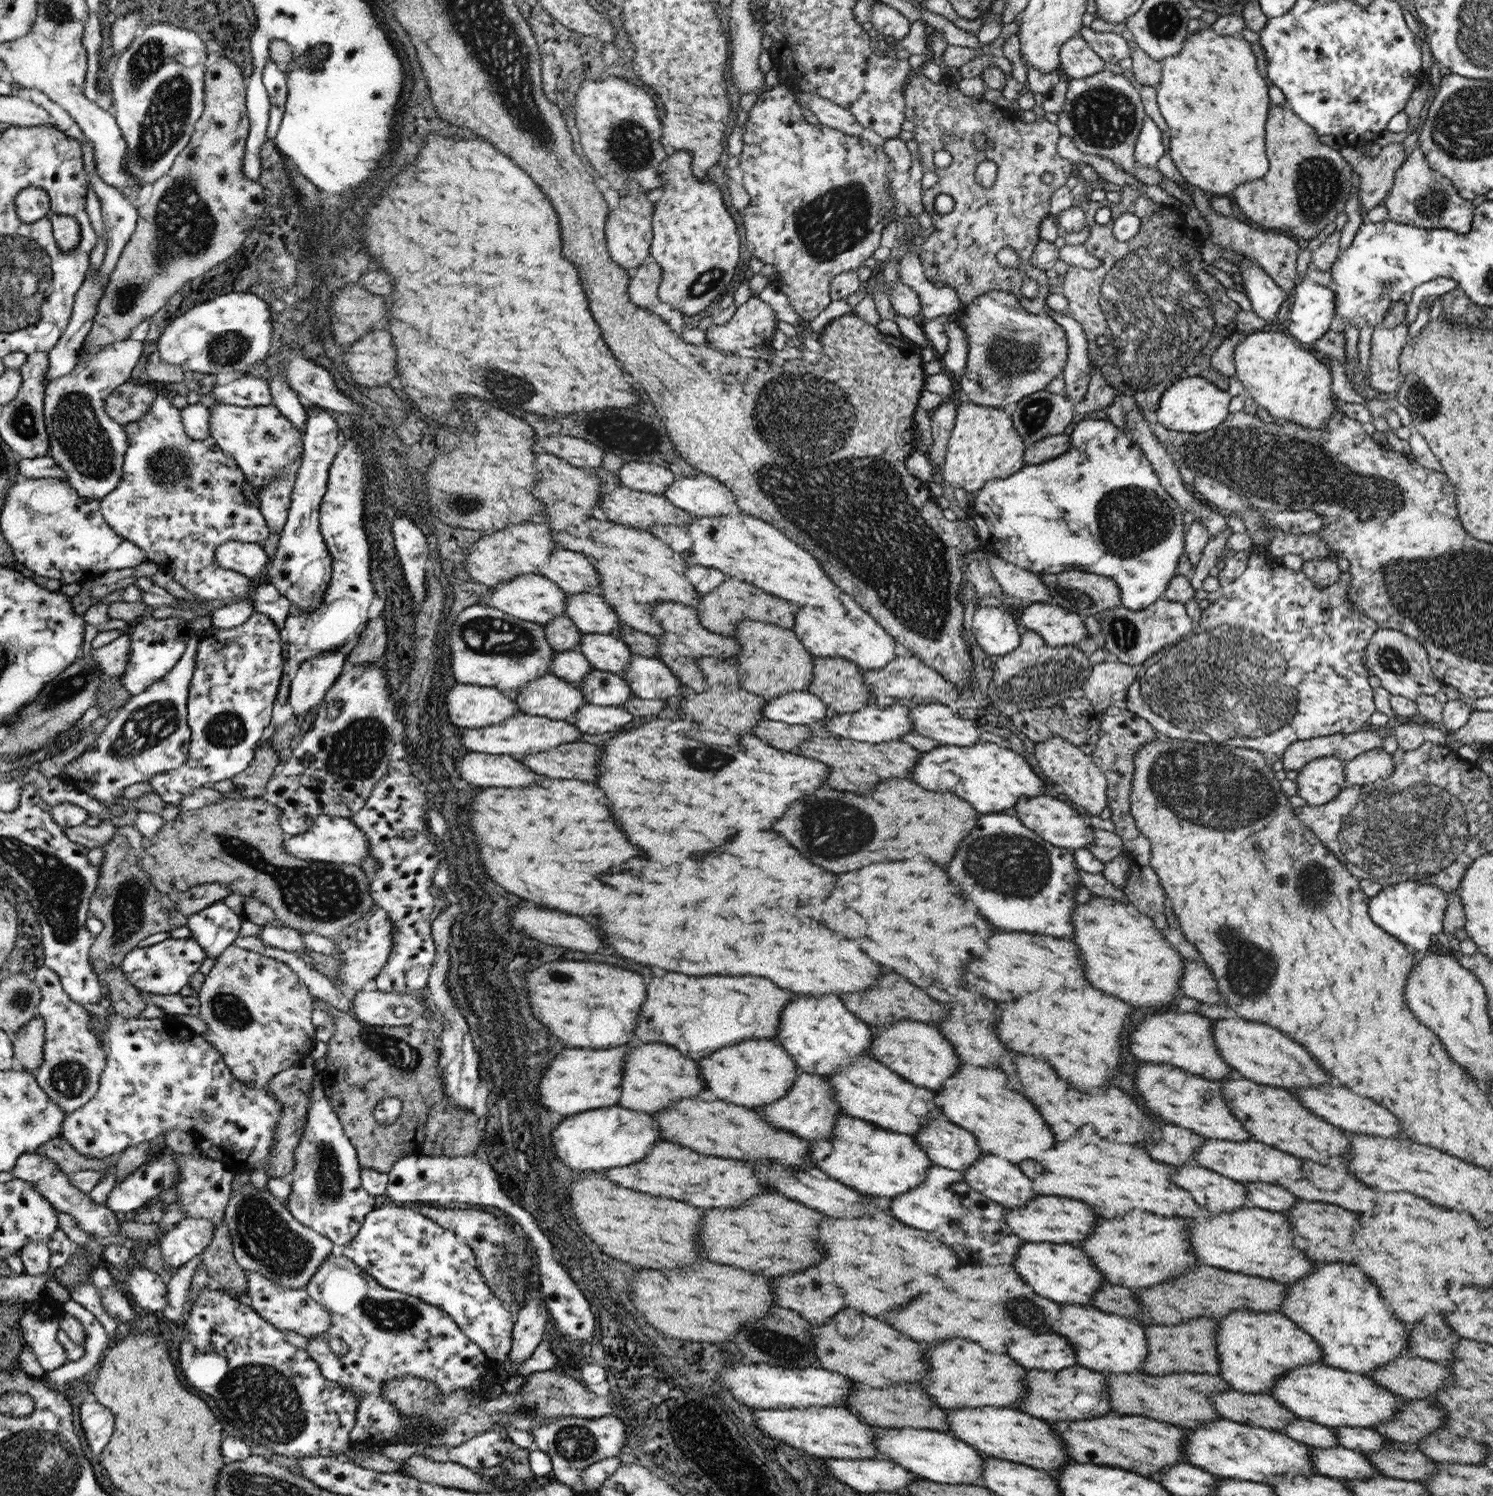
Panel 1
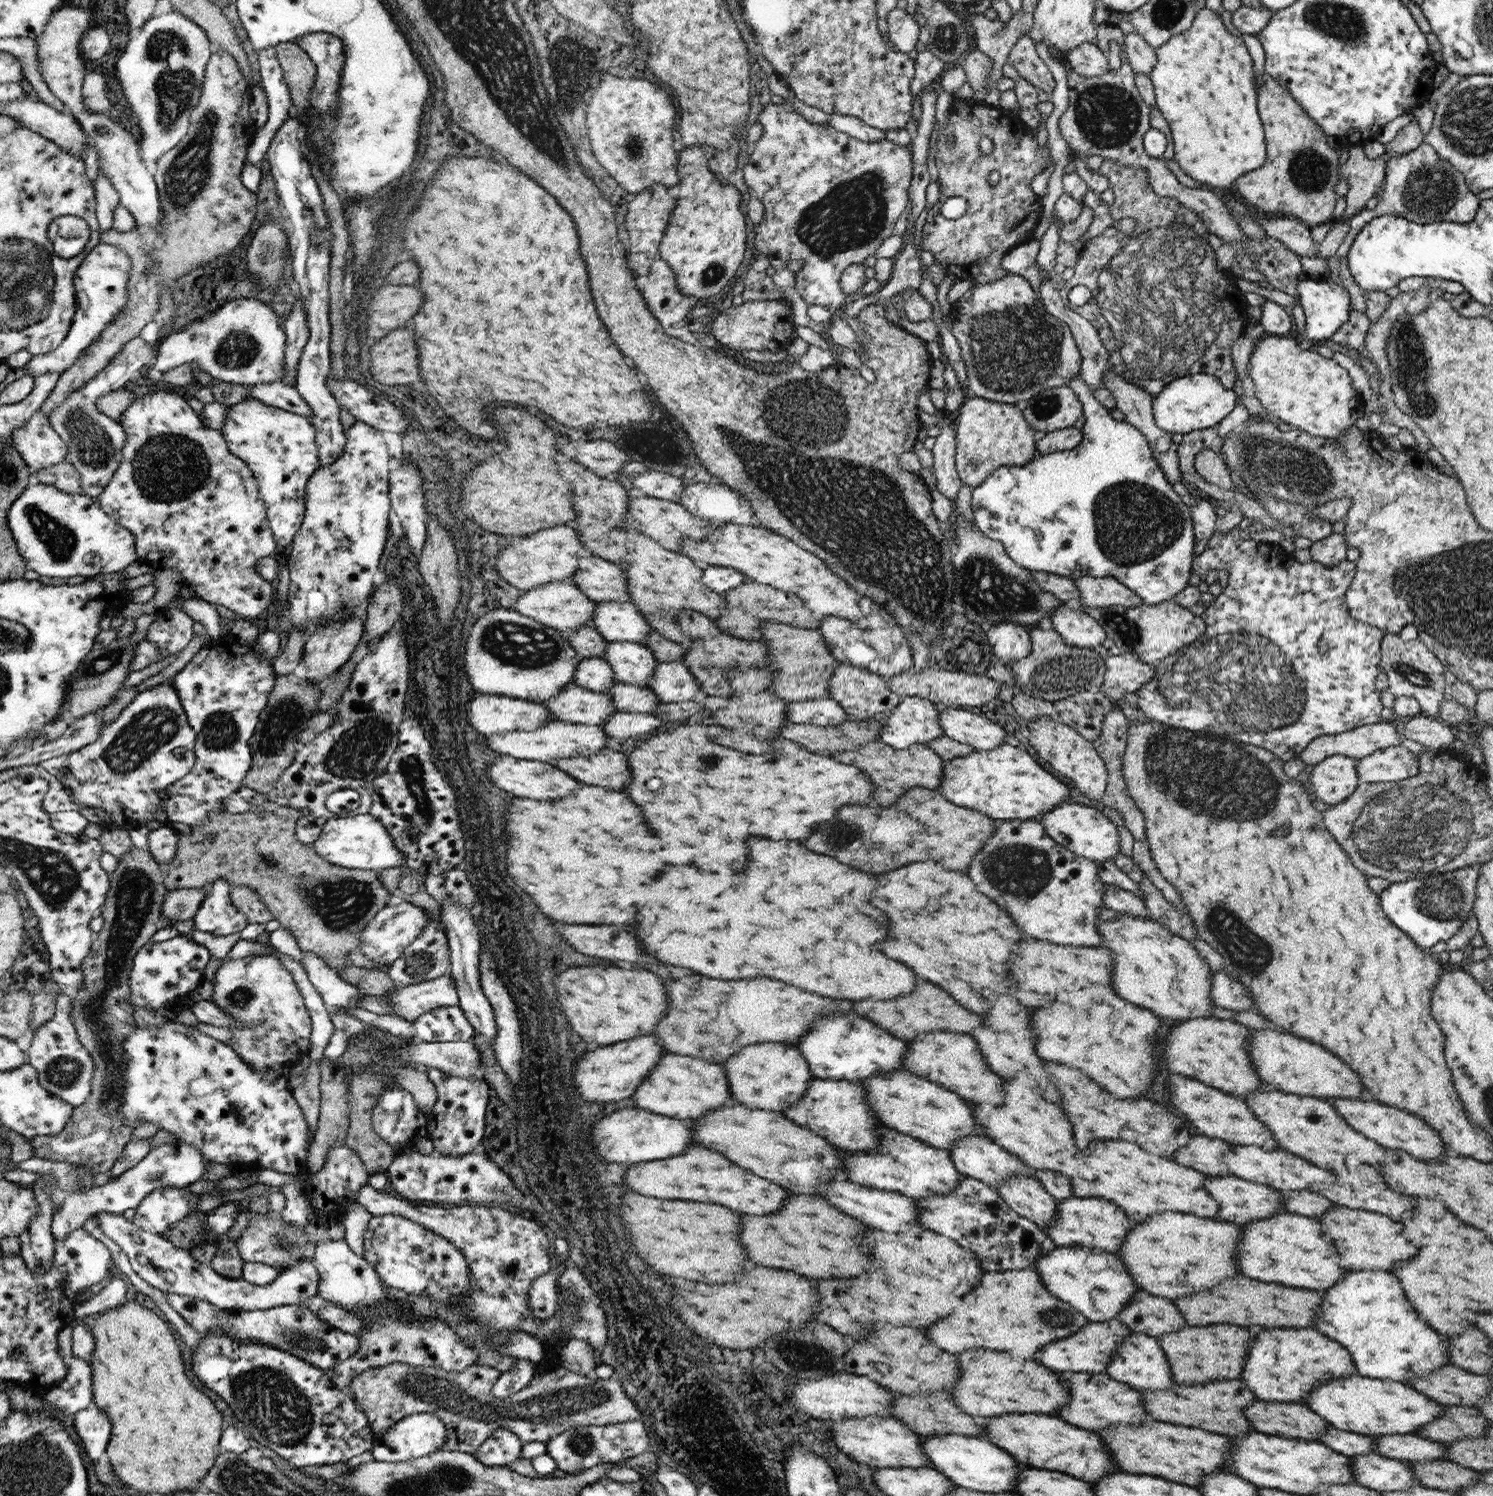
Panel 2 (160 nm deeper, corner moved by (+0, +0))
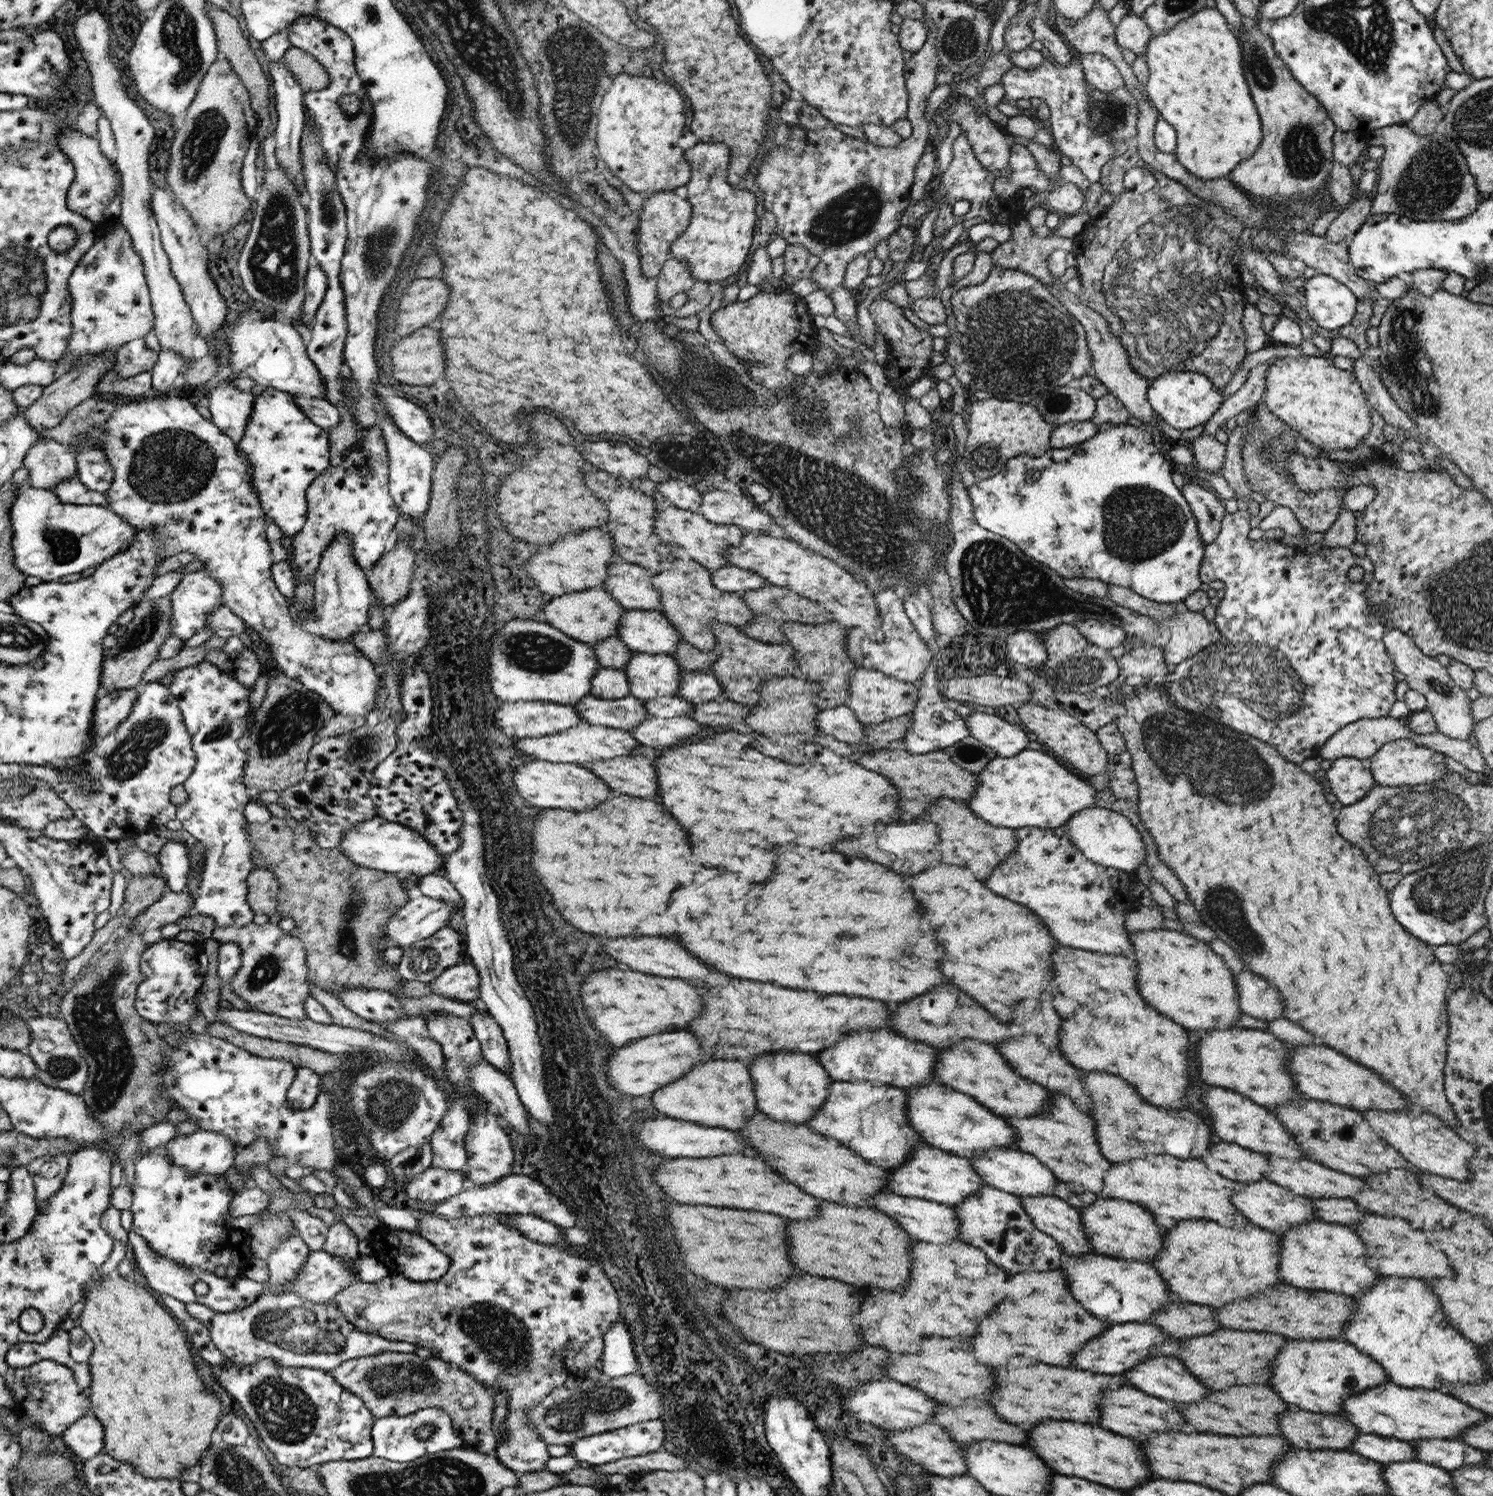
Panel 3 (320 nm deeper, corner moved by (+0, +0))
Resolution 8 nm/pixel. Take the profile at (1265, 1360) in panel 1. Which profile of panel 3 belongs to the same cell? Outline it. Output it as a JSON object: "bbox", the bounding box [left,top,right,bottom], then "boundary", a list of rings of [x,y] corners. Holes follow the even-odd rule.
{"bbox":[1270,1339,1389,1415],"boundary":[[[1287,1339],[1272,1361],[1270,1385],[1289,1406],[1308,1412],[1340,1415],[1345,1398],[1389,1382],[1387,1372],[1346,1340]]]}

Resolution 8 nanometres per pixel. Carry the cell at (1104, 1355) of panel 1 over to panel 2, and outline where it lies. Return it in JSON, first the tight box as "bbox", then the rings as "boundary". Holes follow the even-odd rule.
{"bbox":[1105,1332,1177,1391],"boundary":[[[1134,1332],[1130,1333],[1128,1337],[1124,1337],[1105,1372],[1112,1379],[1130,1385],[1137,1391],[1171,1390],[1177,1384],[1173,1379],[1171,1368],[1159,1340]]]}

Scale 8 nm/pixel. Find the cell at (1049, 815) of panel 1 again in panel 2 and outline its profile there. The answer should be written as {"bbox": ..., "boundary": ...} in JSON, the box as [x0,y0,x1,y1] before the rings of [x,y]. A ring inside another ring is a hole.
{"bbox":[1039,801,1120,863],"boundary":[[[1065,801],[1050,812],[1045,812],[1039,822],[1044,825],[1049,837],[1077,856],[1096,863],[1112,861],[1120,854],[1120,836],[1116,824],[1096,808]]]}

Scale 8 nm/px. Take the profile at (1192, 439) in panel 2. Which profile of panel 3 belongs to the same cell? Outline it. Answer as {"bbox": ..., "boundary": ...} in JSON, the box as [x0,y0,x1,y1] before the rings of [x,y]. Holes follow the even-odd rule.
{"bbox":[1202,361,1272,436],"boundary":[[[1266,361],[1260,366],[1249,370],[1248,380],[1233,395],[1229,395],[1223,400],[1220,408],[1207,420],[1202,428],[1204,434],[1213,436],[1220,428],[1229,428],[1234,416],[1249,409],[1253,411],[1263,400],[1265,393],[1266,373],[1271,367],[1272,361]]]}

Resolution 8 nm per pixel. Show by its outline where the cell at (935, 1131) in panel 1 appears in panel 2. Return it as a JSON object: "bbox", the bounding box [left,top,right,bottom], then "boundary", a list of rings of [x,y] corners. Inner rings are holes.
{"bbox":[947,1136,1035,1187],"boundary":[[[963,1136],[947,1150],[958,1172],[996,1187],[1009,1176],[1035,1176],[1035,1171],[986,1136]]]}

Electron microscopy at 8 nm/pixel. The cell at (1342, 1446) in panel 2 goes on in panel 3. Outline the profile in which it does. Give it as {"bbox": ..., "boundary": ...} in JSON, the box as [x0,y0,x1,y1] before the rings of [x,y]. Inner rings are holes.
{"bbox":[1349,1434,1417,1465],"boundary":[[[1359,1434],[1349,1450],[1383,1465],[1417,1460],[1417,1452],[1411,1441],[1373,1434]]]}

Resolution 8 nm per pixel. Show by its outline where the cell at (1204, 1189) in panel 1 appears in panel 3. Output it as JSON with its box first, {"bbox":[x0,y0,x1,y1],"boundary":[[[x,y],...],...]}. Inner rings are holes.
{"bbox":[1232,1179,1318,1233],"boundary":[[[1262,1179],[1258,1182],[1243,1183],[1240,1191],[1232,1194],[1233,1205],[1248,1218],[1248,1222],[1273,1233],[1285,1232],[1293,1226],[1318,1219],[1310,1198],[1296,1195],[1288,1188],[1283,1188],[1275,1182]]]}

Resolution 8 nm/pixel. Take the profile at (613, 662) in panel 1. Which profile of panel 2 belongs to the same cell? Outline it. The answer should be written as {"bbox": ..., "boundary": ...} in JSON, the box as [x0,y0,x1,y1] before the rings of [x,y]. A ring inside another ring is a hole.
{"bbox":[604,642,659,687],"boundary":[[[606,642],[604,659],[611,664],[615,680],[624,684],[648,687],[655,678],[655,670],[659,660],[640,643]]]}

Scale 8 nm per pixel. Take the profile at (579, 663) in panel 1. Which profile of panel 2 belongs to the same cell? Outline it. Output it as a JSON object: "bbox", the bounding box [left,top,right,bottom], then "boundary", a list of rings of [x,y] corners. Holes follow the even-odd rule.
{"bbox":[575,658,615,692],"boundary":[[[583,658],[575,672],[575,683],[592,692],[611,692],[615,674],[604,658]]]}

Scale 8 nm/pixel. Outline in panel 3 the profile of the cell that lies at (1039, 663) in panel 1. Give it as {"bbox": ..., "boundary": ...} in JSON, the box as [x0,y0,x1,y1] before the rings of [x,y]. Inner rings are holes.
{"bbox":[1036,623,1119,694],"boundary":[[[1066,623],[1059,624],[1042,635],[1047,659],[1036,669],[1039,682],[1084,694],[1094,691],[1099,686],[1115,682],[1115,679],[1119,678],[1118,658],[1110,655],[1108,649],[1092,646],[1080,635],[1081,632],[1076,625]]]}

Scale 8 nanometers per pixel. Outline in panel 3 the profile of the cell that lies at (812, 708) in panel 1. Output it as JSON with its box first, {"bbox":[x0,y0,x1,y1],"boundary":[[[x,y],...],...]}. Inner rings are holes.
{"bbox":[813,704,865,746],"boundary":[[[845,704],[831,710],[820,710],[813,721],[817,724],[820,732],[833,736],[840,742],[852,746],[865,742],[863,724],[856,720],[854,712],[847,708]]]}

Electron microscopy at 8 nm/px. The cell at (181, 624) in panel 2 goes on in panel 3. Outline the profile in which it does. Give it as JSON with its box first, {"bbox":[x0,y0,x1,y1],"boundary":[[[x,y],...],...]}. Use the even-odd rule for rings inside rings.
{"bbox":[170,569,222,641],"boundary":[[[200,569],[199,571],[188,573],[183,576],[178,587],[170,594],[172,600],[171,634],[180,637],[180,640],[188,641],[189,638],[199,633],[207,626],[208,615],[222,606],[222,586],[212,578],[208,571]]]}

